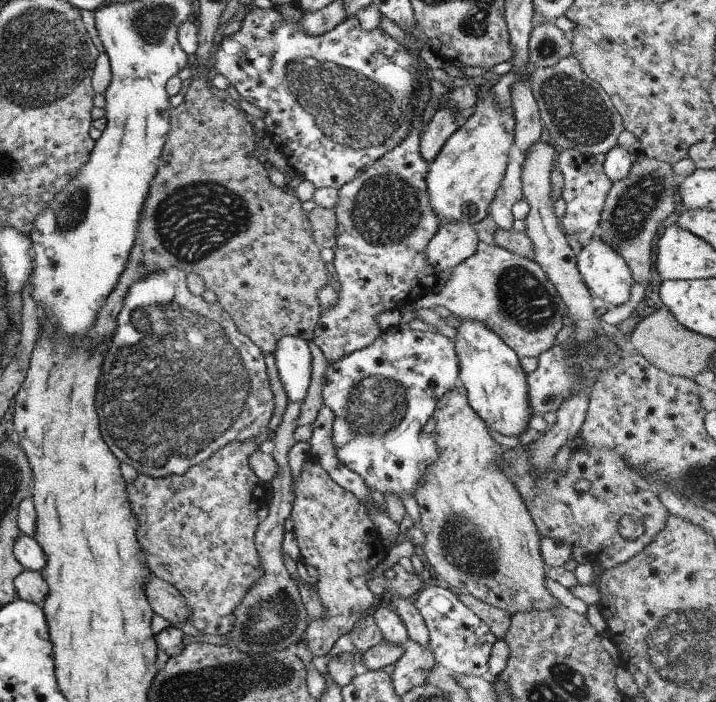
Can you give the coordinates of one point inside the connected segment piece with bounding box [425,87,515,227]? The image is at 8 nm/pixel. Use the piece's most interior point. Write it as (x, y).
(462, 181)

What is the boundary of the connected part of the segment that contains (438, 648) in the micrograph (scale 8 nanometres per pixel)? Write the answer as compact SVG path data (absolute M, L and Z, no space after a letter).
M430 586L420 590L414 607L422 616L429 631L429 650L433 653L437 666L446 667L454 673L454 677L480 677L489 672L491 649L497 638L470 608L466 608L460 602L457 594L452 594L450 590L440 586Z

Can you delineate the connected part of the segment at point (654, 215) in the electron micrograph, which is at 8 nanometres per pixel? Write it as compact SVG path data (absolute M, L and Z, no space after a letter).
M641 155L634 162L626 178L613 183L605 199L598 236L601 242L609 245L625 259L637 284L649 284L652 270L652 240L656 238L664 220L674 211L674 194L678 184L672 165Z

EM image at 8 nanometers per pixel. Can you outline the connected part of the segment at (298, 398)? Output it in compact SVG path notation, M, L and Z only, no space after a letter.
M284 336L273 354L289 403L302 403L311 384L311 353L303 339Z

